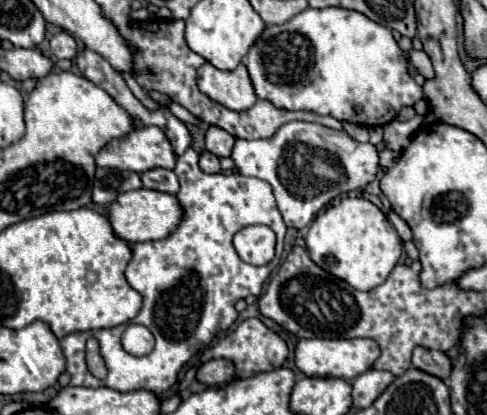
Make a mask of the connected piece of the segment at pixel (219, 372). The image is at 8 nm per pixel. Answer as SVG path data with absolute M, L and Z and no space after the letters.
M211 359L197 369L197 381L203 385L221 385L233 379L235 367L227 359Z

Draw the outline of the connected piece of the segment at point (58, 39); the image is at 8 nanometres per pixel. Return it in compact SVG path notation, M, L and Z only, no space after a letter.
M61 31L55 37L51 37L51 53L57 59L75 59L77 43L67 31Z

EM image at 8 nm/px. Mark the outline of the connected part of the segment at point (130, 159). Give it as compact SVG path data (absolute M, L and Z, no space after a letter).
M137 125L133 127L133 131L129 131L125 137L121 139L111 139L97 155L95 155L95 163L99 167L113 167L113 169L123 169L123 171L135 171L135 173L145 173L149 169L155 167L163 167L163 169L173 169L175 167L175 151L169 143L169 139L165 137L165 133L159 127L153 125Z

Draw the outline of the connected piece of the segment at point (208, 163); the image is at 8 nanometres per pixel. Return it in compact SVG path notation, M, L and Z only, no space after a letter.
M205 151L199 159L199 167L205 171L205 173L219 173L221 167L219 167L219 157L215 157L213 153Z

